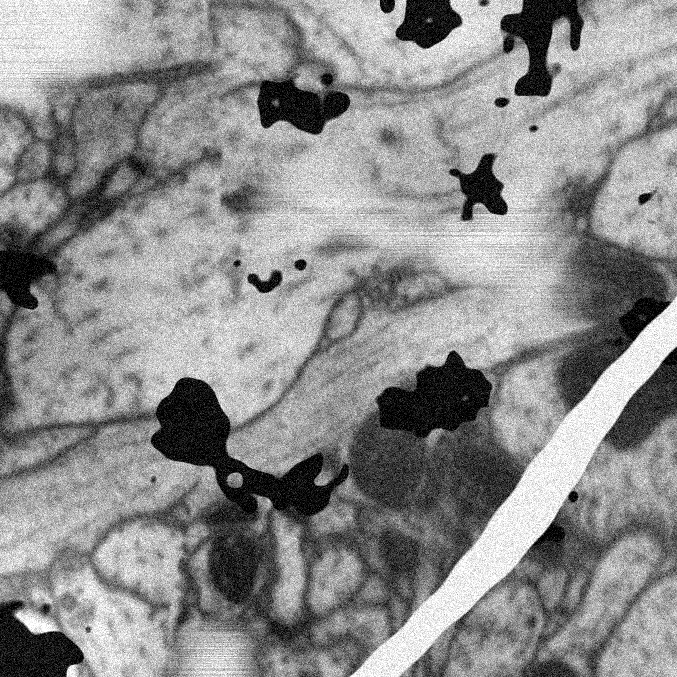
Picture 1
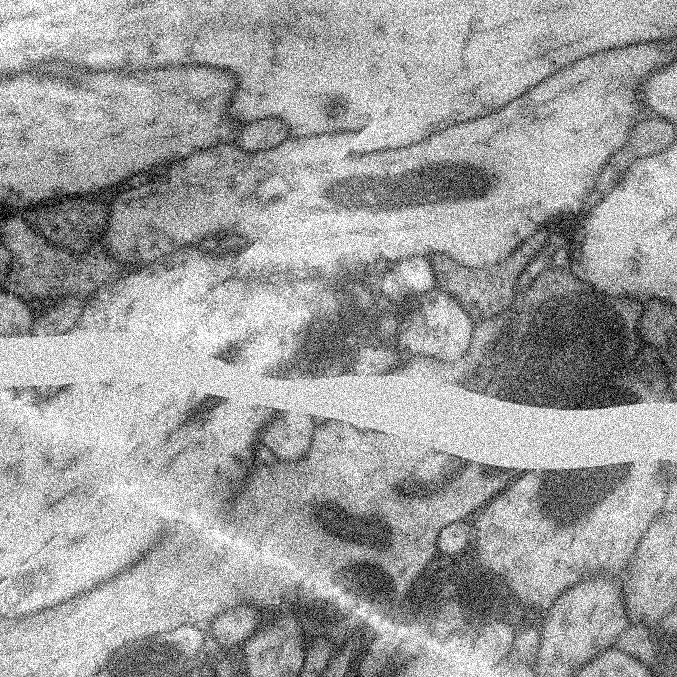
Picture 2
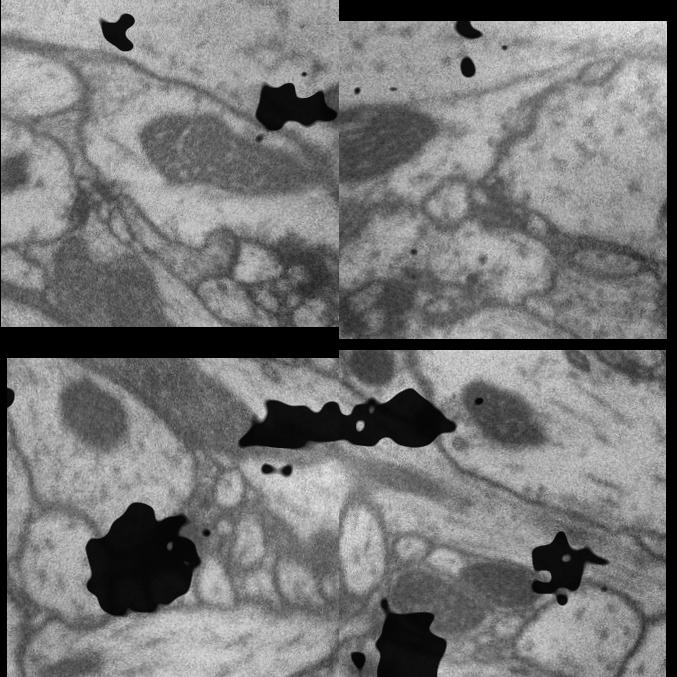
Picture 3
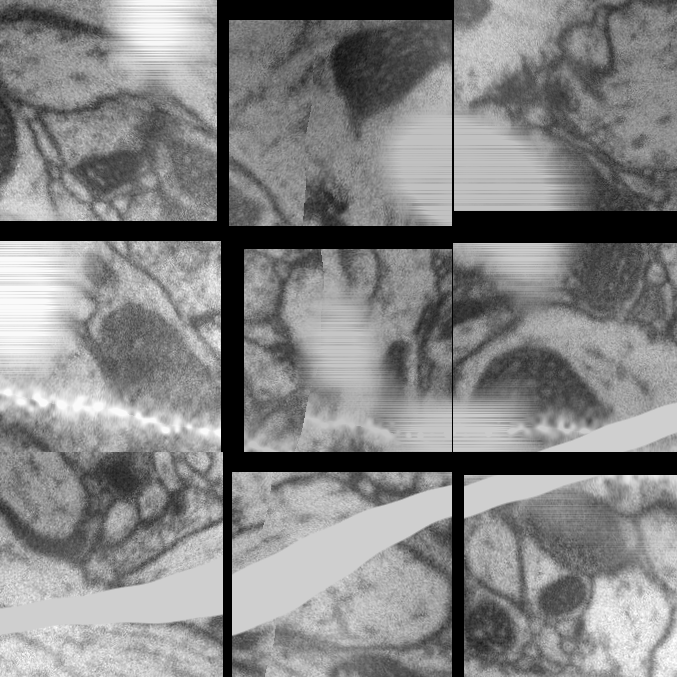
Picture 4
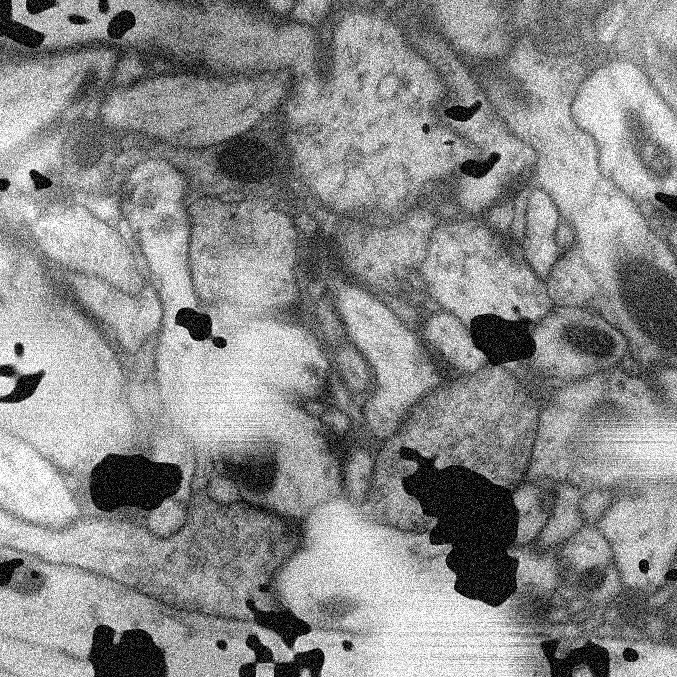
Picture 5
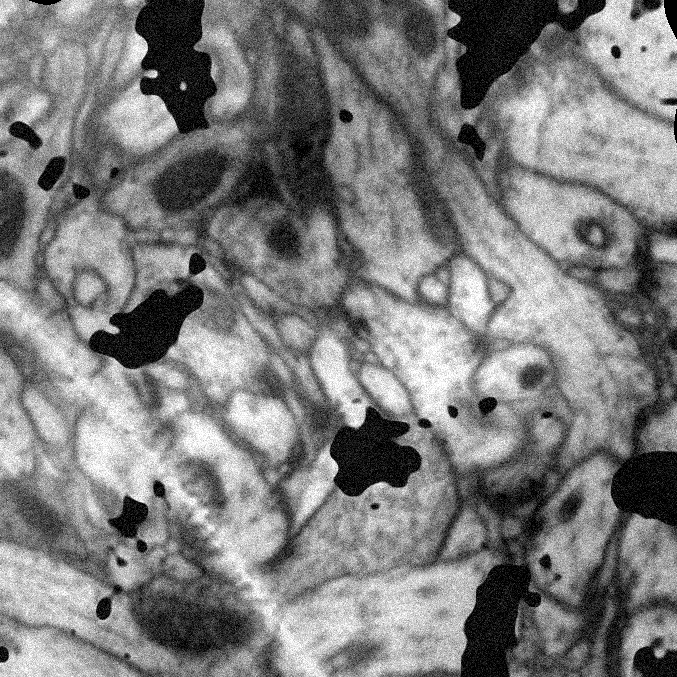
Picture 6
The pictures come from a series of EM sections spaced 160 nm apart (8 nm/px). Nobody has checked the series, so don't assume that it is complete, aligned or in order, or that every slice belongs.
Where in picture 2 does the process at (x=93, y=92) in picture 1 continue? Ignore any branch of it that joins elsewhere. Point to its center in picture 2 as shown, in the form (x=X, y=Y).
(x=71, y=225)

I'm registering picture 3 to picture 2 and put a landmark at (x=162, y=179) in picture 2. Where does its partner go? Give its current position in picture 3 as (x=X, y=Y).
(x=518, y=225)

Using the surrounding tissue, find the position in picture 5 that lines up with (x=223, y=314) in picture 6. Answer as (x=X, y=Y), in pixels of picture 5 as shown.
(x=279, y=265)

